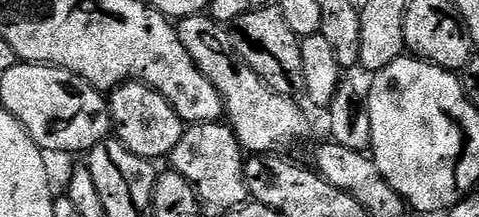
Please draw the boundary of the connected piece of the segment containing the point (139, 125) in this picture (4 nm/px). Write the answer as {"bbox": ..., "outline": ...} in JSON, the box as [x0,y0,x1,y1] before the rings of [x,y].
{"bbox":[111,82,187,160],"outline":[[[139,82],[116,87],[111,94],[111,110],[116,121],[117,118],[121,121],[119,140],[140,158],[158,160],[164,154],[165,157],[172,155],[187,131],[186,123],[181,121],[171,103],[159,91]]]}

